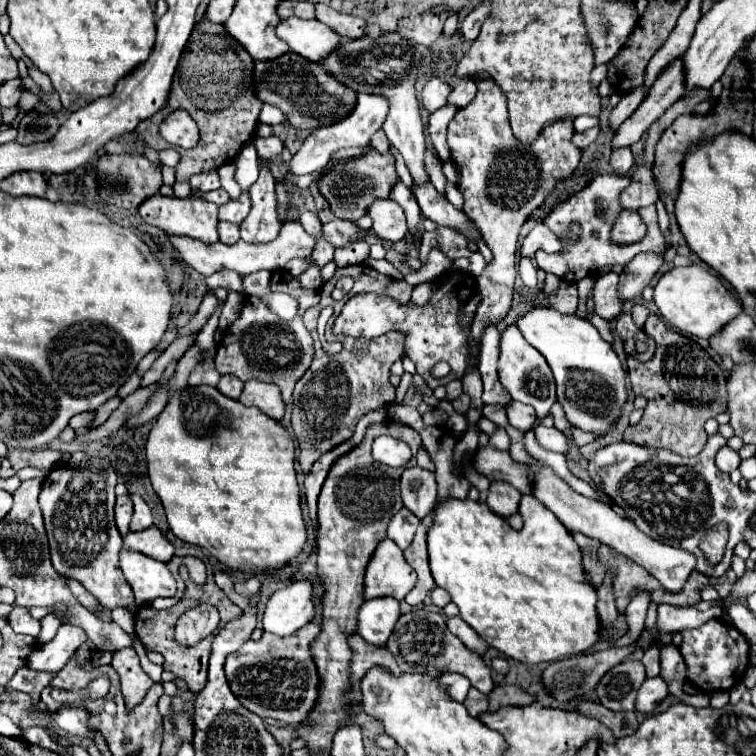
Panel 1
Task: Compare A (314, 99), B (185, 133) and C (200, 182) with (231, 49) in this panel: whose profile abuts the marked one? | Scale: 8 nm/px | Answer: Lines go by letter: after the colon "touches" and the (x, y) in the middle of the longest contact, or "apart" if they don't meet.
A: touches (255, 85)
B: touches (194, 122)
C: touches (202, 170)

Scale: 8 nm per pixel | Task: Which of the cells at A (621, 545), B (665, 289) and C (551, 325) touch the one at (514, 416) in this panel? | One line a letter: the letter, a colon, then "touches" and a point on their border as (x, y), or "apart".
A: touches (517, 428)
B: apart
C: apart

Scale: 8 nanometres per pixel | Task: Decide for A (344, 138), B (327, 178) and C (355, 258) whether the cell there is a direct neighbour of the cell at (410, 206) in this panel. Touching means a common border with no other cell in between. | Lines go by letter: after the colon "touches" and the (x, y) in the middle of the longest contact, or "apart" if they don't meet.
A: apart
B: touches (391, 188)
C: apart

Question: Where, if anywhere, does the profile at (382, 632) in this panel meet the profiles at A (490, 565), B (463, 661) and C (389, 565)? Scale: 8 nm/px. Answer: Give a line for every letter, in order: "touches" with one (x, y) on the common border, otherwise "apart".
A: apart
B: touches (392, 630)
C: touches (382, 597)

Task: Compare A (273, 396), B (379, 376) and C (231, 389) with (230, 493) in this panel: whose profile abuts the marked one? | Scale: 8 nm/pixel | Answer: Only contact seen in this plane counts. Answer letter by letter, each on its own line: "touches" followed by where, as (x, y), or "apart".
A: touches (260, 410)
B: touches (296, 448)
C: touches (225, 394)

